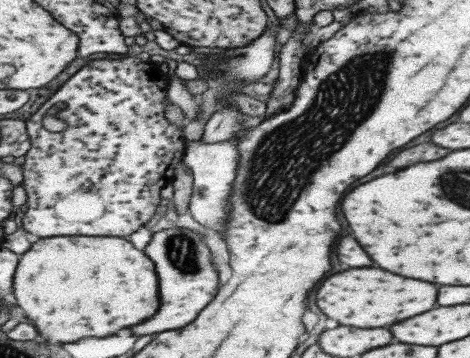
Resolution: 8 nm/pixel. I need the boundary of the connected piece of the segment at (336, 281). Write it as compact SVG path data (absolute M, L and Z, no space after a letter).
M349 268L345 272L329 276L321 288L317 288L315 302L319 310L341 326L353 328L381 328L399 320L417 316L435 306L437 288L433 284L395 276L379 268Z

